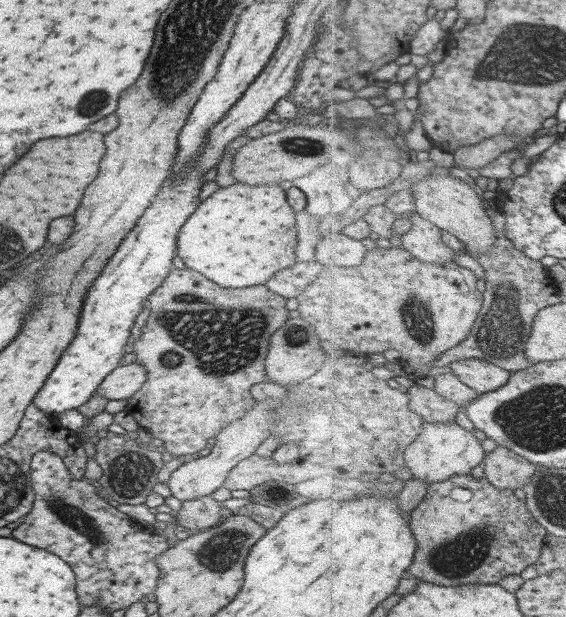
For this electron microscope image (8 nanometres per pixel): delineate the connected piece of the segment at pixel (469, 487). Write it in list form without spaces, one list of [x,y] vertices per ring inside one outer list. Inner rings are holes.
[[[471,474],[455,475],[445,482],[431,483],[423,502],[411,512],[411,528],[419,542],[419,554],[411,566],[411,574],[433,582],[435,578],[451,578],[453,584],[497,584],[501,578],[521,574],[542,556],[548,530],[530,512],[513,490],[499,489],[488,478],[474,478]]]

